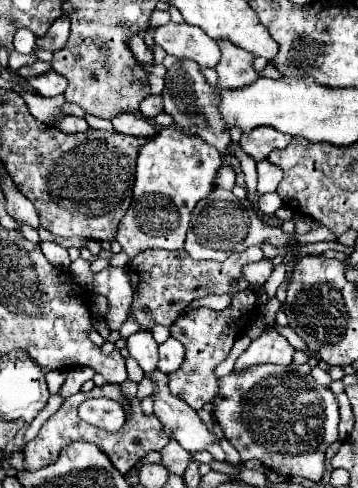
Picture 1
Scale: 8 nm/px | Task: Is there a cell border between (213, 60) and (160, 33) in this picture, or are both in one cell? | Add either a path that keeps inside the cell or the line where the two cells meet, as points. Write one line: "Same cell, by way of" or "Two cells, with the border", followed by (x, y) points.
Same cell, by way of (181, 44)

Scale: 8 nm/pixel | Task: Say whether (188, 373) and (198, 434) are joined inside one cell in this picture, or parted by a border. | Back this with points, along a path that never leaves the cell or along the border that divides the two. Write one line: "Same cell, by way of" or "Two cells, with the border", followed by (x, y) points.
Two cells, with the border (169, 375), (168, 385), (170, 391), (175, 396), (179, 396), (179, 398), (185, 400), (185, 402), (189, 404), (191, 408), (194, 408), (197, 411)

